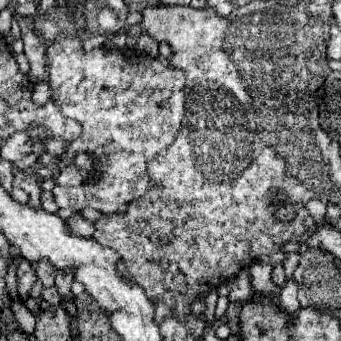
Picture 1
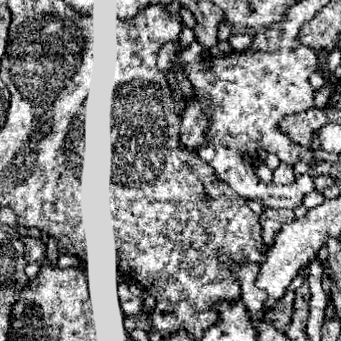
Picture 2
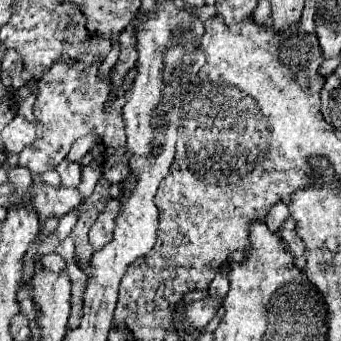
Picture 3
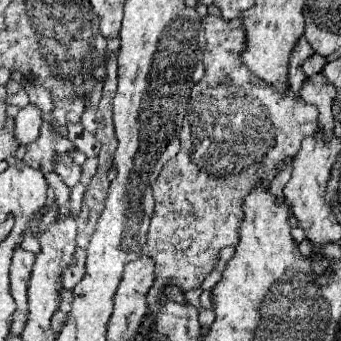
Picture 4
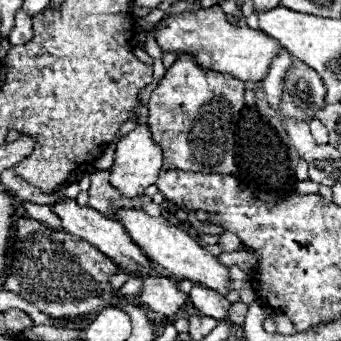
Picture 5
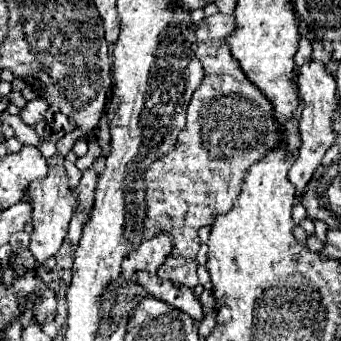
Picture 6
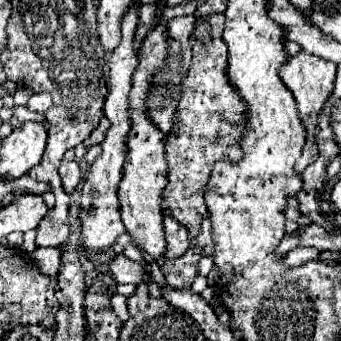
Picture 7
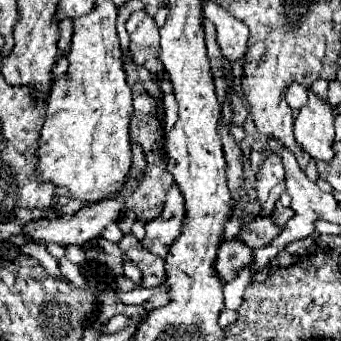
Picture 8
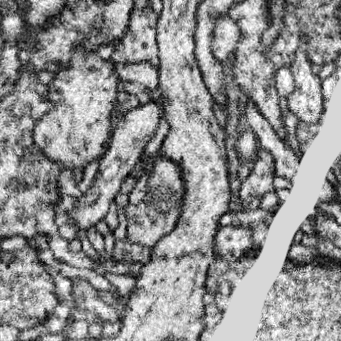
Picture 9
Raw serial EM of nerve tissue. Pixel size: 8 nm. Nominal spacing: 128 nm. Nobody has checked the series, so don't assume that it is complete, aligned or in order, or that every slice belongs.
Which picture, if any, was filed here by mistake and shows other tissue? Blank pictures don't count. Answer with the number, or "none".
5

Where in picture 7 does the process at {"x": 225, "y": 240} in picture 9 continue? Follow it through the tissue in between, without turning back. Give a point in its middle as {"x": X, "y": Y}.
{"x": 122, "y": 271}

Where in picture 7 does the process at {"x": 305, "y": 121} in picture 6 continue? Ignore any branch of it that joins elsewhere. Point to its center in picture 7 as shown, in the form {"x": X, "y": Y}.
{"x": 310, "y": 79}

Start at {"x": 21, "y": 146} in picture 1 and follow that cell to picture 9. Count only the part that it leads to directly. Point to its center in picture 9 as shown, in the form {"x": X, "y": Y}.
{"x": 285, "y": 86}

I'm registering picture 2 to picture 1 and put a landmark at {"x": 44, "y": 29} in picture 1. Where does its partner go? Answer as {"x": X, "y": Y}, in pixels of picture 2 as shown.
{"x": 320, "y": 29}

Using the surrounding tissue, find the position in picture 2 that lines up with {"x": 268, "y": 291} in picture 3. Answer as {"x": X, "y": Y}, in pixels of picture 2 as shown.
{"x": 60, "y": 291}

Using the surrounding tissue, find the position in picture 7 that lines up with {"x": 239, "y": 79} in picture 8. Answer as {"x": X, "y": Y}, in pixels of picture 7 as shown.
{"x": 101, "y": 79}

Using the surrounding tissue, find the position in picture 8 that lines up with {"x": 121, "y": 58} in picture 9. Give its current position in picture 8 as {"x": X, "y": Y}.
{"x": 126, "y": 60}

